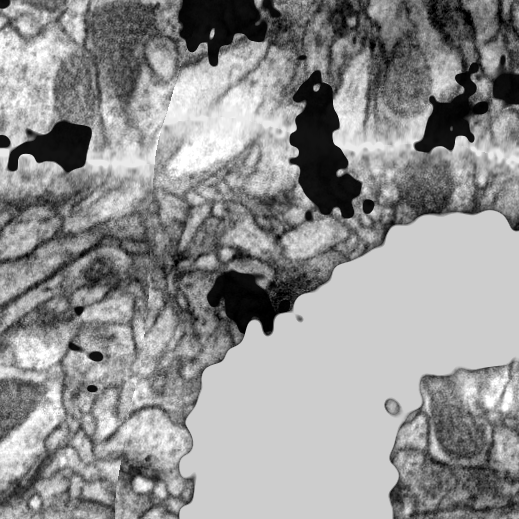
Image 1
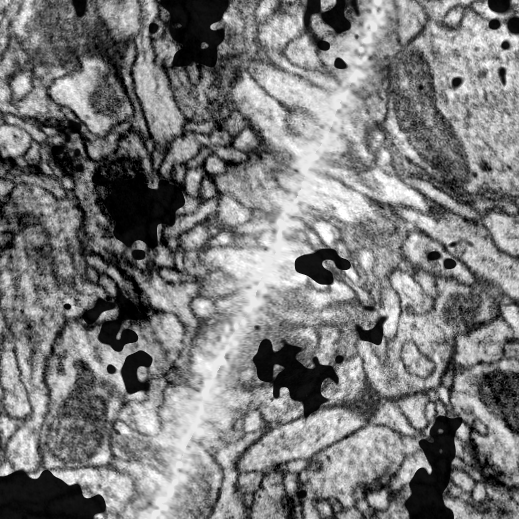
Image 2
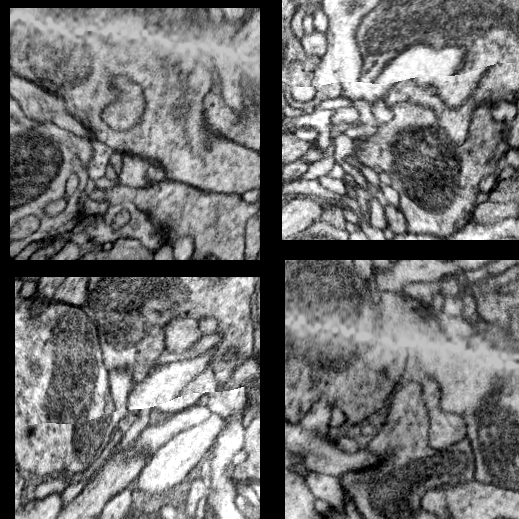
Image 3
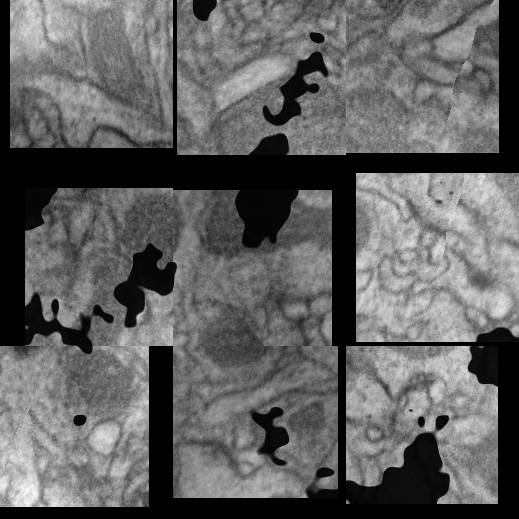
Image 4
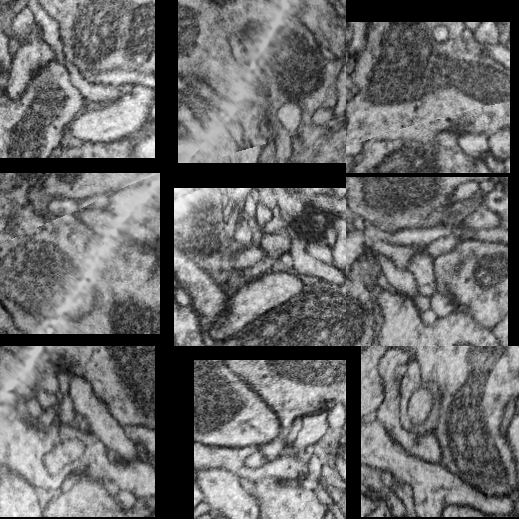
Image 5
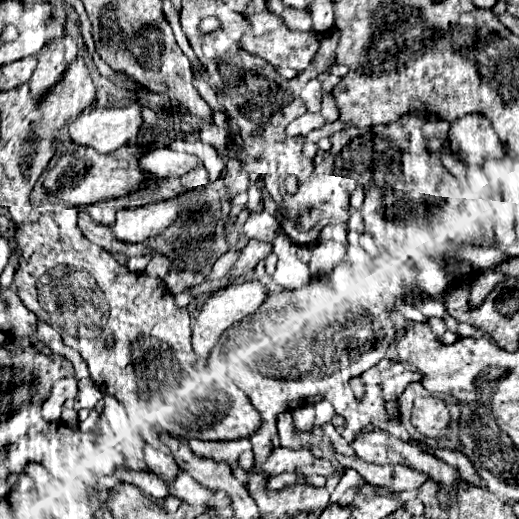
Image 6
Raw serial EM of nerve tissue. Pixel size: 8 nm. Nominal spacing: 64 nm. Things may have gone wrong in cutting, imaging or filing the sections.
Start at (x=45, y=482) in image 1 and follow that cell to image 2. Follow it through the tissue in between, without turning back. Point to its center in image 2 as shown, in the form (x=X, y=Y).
(x=460, y=478)

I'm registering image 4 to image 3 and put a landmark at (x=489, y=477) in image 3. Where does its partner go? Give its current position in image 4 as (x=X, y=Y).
(x=95, y=77)

